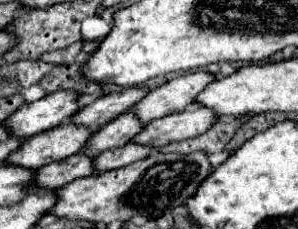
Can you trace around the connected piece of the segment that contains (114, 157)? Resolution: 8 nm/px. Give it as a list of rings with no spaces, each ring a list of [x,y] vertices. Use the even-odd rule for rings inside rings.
[[[125,144],[121,148],[111,148],[111,150],[105,150],[101,152],[95,160],[93,160],[93,166],[97,168],[97,172],[105,172],[105,170],[115,170],[115,168],[123,168],[131,162],[137,162],[137,160],[143,160],[147,158],[151,152],[149,146],[139,146],[139,144]]]

